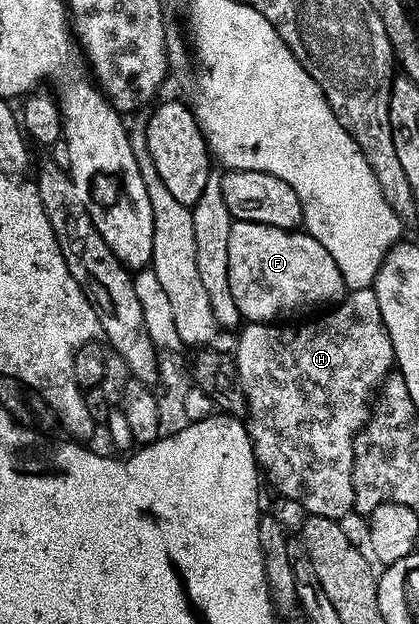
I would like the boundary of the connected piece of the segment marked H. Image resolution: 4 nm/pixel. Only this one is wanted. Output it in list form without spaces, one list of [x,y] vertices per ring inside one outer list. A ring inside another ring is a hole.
[[[373,288],[347,292],[326,312],[330,311],[307,325],[265,321],[243,324],[237,334],[236,364],[238,384],[248,410],[248,437],[254,444],[261,472],[263,469],[274,480],[275,487],[288,500],[307,509],[309,516],[339,522],[344,515],[354,512],[354,440],[370,420],[376,390],[390,376],[396,362]]]

